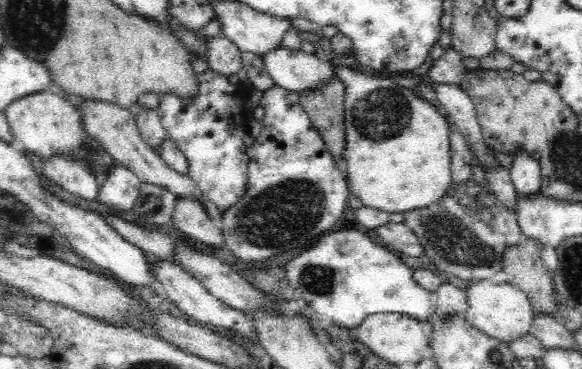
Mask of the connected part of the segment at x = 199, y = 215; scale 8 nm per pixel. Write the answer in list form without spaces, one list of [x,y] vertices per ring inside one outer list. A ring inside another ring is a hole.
[[[177,199],[171,225],[177,231],[185,233],[187,237],[191,237],[195,241],[201,241],[209,247],[223,247],[225,245],[225,239],[221,237],[219,227],[207,215],[203,205],[199,205],[199,201]]]

